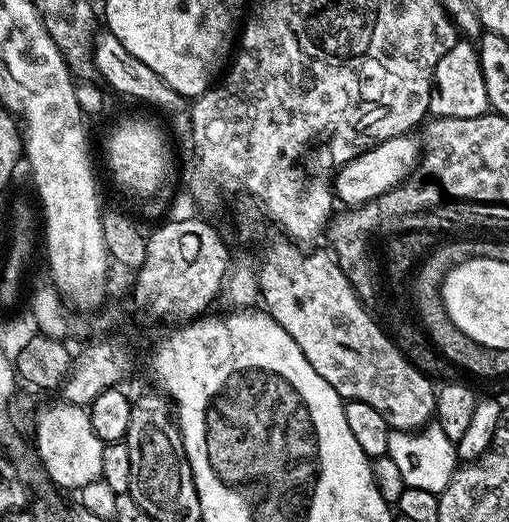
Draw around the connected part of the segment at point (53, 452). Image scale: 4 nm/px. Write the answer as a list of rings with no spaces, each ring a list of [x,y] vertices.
[[[58,399],[37,413],[37,457],[46,475],[61,489],[79,491],[87,483],[101,480],[105,444],[91,427],[88,408]]]

